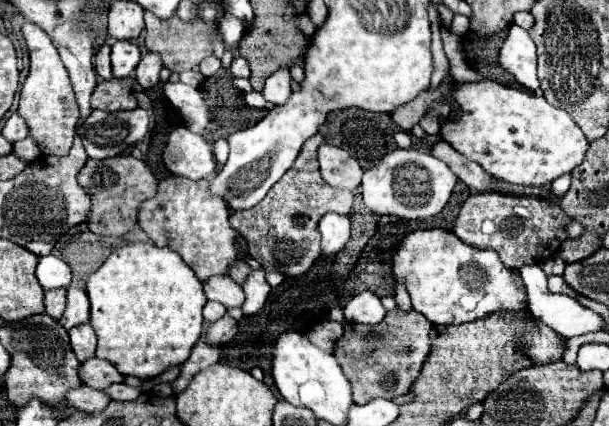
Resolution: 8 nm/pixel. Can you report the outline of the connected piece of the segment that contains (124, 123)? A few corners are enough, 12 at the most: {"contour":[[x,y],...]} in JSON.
{"contour":[[140,107],[94,111],[78,135],[88,157],[122,155],[142,141],[148,113]]}

